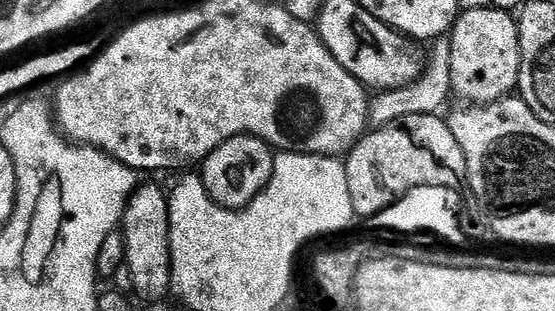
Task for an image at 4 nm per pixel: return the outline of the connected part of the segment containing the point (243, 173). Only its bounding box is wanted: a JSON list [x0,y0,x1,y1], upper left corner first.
[201,135,275,209]

